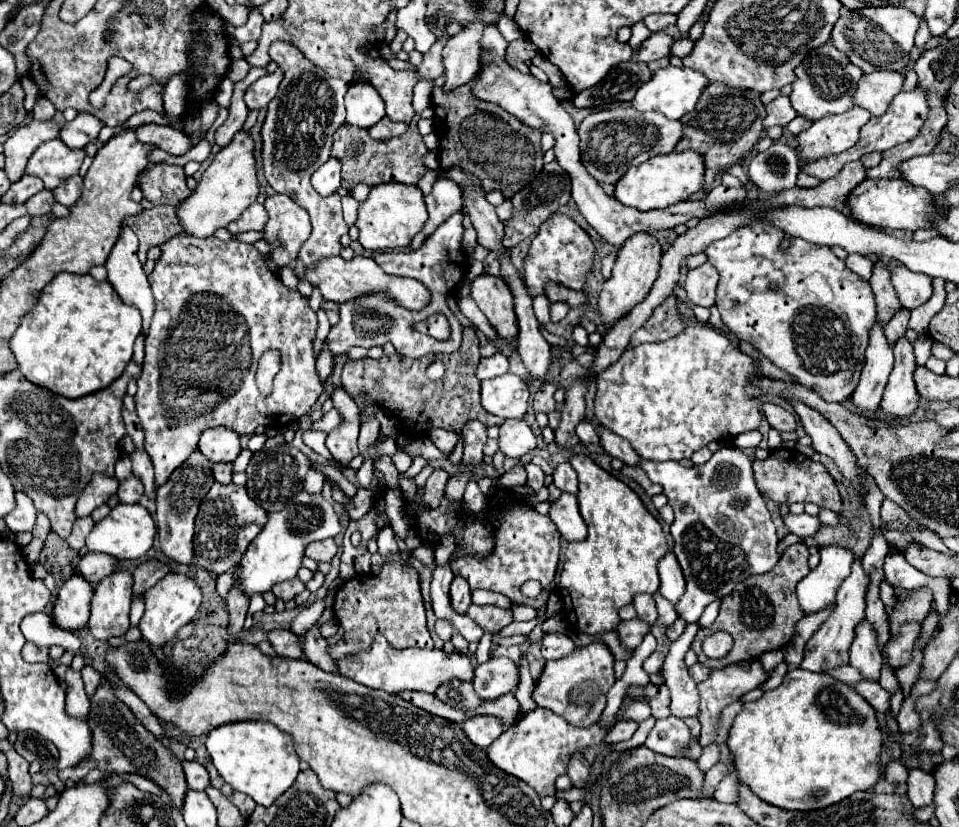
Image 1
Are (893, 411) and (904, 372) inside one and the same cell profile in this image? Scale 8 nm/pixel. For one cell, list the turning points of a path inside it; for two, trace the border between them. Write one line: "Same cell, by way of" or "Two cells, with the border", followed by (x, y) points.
Same cell, by way of (901, 391)

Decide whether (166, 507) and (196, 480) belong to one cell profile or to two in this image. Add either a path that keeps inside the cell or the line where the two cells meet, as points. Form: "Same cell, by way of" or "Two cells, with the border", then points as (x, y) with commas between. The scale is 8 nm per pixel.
Same cell, by way of (183, 496)

